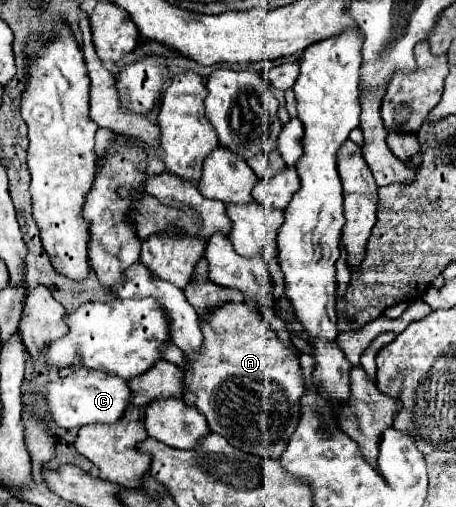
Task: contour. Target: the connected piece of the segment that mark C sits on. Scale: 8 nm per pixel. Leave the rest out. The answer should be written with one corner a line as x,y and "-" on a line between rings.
76,368
72,374
48,382
44,392
44,400
50,410
52,422
60,428
80,428
92,422
112,424
124,414
128,398
130,398
130,390
124,378
108,376
104,372
96,372
88,368

